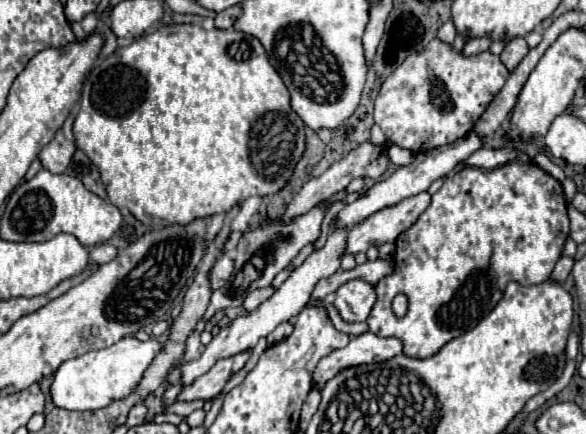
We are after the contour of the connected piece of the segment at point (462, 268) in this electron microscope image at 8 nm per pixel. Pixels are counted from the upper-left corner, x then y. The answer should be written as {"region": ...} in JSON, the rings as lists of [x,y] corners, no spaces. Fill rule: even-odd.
{"region":[[[508,162],[492,170],[472,166],[460,168],[432,196],[430,206],[420,218],[396,238],[394,274],[376,284],[378,302],[368,316],[370,332],[382,338],[398,338],[404,346],[404,354],[410,358],[430,358],[440,352],[444,344],[470,330],[470,326],[474,328],[486,314],[490,314],[502,298],[506,282],[514,280],[522,286],[546,282],[562,256],[566,238],[568,216],[562,184],[538,164]],[[398,294],[408,298],[408,312],[402,318],[392,310],[392,300]]]}

